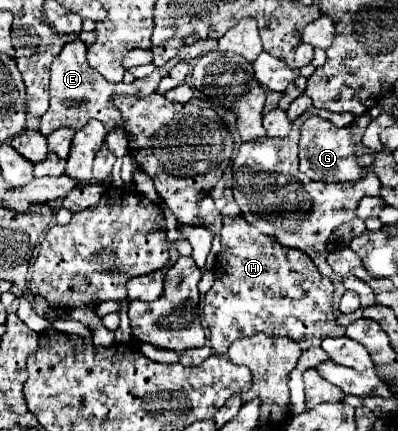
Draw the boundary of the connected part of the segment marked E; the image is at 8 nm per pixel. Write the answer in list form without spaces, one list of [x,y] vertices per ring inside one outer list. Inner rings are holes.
[[[206,39],[199,40],[190,46],[186,46],[180,53],[169,60],[165,65],[159,67],[155,72],[149,76],[136,79],[131,84],[125,82],[107,82],[99,72],[95,72],[87,58],[85,58],[85,50],[87,46],[81,40],[69,42],[63,46],[63,50],[59,52],[59,56],[53,60],[51,64],[51,102],[49,102],[49,110],[39,118],[39,128],[37,132],[43,136],[49,136],[53,130],[59,128],[73,128],[79,130],[81,126],[85,126],[87,120],[97,118],[105,124],[107,130],[115,128],[115,126],[123,126],[123,118],[121,112],[117,110],[117,106],[113,104],[113,96],[115,94],[131,94],[131,96],[148,96],[154,93],[163,76],[165,76],[178,62],[188,62],[191,59],[199,58],[207,52],[215,51],[217,48],[217,40]],[[65,100],[75,100],[77,106],[65,106]]]

